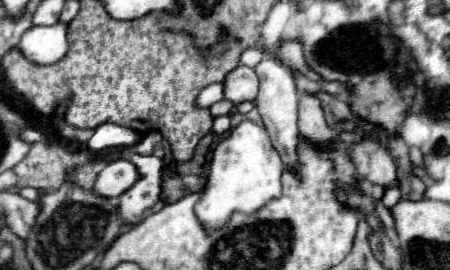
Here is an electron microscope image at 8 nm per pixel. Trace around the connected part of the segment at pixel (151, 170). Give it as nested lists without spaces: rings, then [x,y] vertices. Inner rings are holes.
[[[132,155],[130,161],[136,165],[140,179],[118,197],[118,207],[122,221],[134,225],[160,199],[164,161],[154,155]]]

